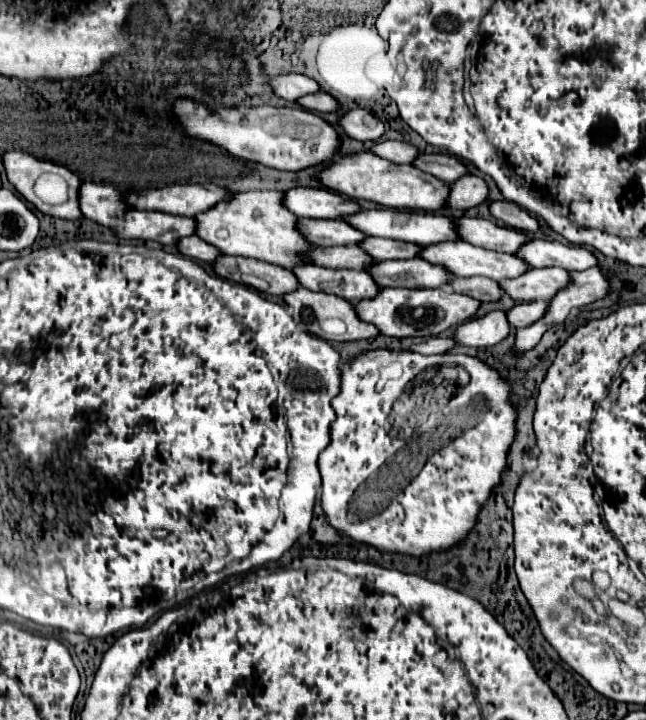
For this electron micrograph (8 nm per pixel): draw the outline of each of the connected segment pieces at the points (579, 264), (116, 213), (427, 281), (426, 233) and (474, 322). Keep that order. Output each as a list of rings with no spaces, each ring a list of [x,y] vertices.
[[[530,239],[526,247],[520,247],[516,257],[522,257],[530,267],[562,267],[566,271],[584,271],[596,265],[596,257],[584,247],[562,245],[546,239]]]
[[[82,183],[78,189],[78,203],[86,219],[92,219],[104,227],[114,227],[128,209],[122,203],[122,193],[102,183]]]
[[[392,259],[392,261],[374,261],[366,269],[378,287],[440,287],[450,281],[450,273],[440,267],[426,263],[424,259]]]
[[[362,209],[362,211],[358,211],[358,215],[346,215],[346,219],[342,219],[342,221],[348,221],[352,227],[358,227],[358,231],[362,231],[364,235],[410,241],[410,243],[420,243],[420,245],[458,239],[458,235],[454,231],[454,223],[444,215],[398,211],[398,209]]]
[[[490,311],[456,327],[452,339],[460,347],[492,347],[510,333],[510,325],[502,311]]]

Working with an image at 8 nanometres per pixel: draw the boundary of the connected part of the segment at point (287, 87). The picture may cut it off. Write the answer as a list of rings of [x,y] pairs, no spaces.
[[[290,73],[290,75],[278,75],[278,77],[270,77],[268,85],[272,89],[274,95],[286,99],[286,101],[296,101],[302,95],[314,93],[318,91],[318,83],[306,75],[298,75],[298,73]]]

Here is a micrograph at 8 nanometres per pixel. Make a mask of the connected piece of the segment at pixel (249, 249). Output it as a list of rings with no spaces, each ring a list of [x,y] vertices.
[[[246,191],[236,193],[230,203],[218,203],[212,211],[196,215],[198,237],[228,255],[262,259],[286,269],[302,265],[302,253],[310,249],[296,229],[296,217],[284,207],[280,191]]]

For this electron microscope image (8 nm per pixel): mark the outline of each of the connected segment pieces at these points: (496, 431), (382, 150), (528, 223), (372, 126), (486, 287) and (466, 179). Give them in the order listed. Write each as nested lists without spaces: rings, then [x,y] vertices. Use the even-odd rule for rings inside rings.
[[[378,349],[360,357],[368,357],[368,371],[364,367],[364,359],[360,359],[354,369],[342,365],[342,391],[332,401],[338,419],[330,425],[330,445],[320,455],[322,509],[328,515],[330,525],[334,525],[338,531],[356,541],[370,543],[380,551],[398,551],[414,557],[444,551],[462,541],[472,529],[482,503],[488,499],[490,489],[494,487],[494,481],[498,483],[500,473],[506,467],[506,451],[514,441],[516,429],[516,409],[508,401],[510,385],[500,377],[498,371],[468,355],[444,353],[426,357],[410,351]],[[462,367],[468,371],[470,381],[466,385],[456,385],[460,379],[458,369],[464,371]],[[388,421],[394,429],[398,427],[398,431],[404,433],[392,433]],[[410,425],[412,429],[414,425],[420,427],[406,433]]]
[[[382,141],[382,143],[372,145],[370,151],[392,163],[412,163],[418,157],[418,149],[410,147],[410,143],[402,143],[402,141]]]
[[[494,201],[490,203],[490,213],[500,219],[502,223],[506,223],[508,227],[516,229],[516,231],[524,231],[524,233],[536,233],[538,231],[538,221],[528,213],[524,211],[522,207],[518,207],[516,203],[512,201]]]
[[[352,109],[338,119],[344,133],[356,141],[376,141],[384,133],[384,123],[366,109]]]
[[[468,277],[468,279],[452,279],[448,283],[452,291],[458,291],[462,295],[470,295],[472,299],[478,299],[482,303],[486,301],[498,301],[502,297],[502,291],[496,281],[488,277]]]
[[[462,175],[460,179],[452,181],[448,187],[450,195],[446,199],[446,205],[450,209],[472,209],[488,197],[486,183],[476,175]]]

